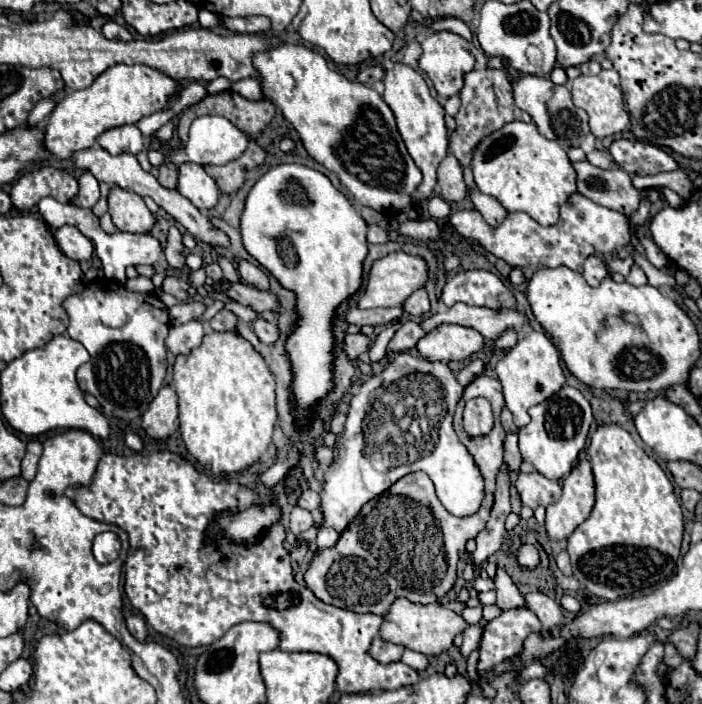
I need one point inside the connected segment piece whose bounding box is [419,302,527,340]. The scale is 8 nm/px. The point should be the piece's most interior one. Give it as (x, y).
(489, 323)

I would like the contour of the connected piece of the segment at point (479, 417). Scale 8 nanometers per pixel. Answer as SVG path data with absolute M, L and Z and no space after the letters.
M471 400L465 404L463 426L469 436L485 436L493 428L493 412L487 400Z

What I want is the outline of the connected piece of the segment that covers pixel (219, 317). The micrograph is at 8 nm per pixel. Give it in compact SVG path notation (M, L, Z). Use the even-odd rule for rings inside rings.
M221 310L221 312L217 312L213 316L213 320L209 324L217 332L233 332L233 334L237 334L237 322L239 322L239 318L233 312Z

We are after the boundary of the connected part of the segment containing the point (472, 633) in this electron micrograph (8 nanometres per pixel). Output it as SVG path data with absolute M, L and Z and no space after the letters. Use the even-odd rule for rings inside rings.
M471 624L463 630L463 644L461 644L461 652L463 656L469 656L477 646L479 646L479 640L481 640L481 634L483 634L483 628L479 624Z

